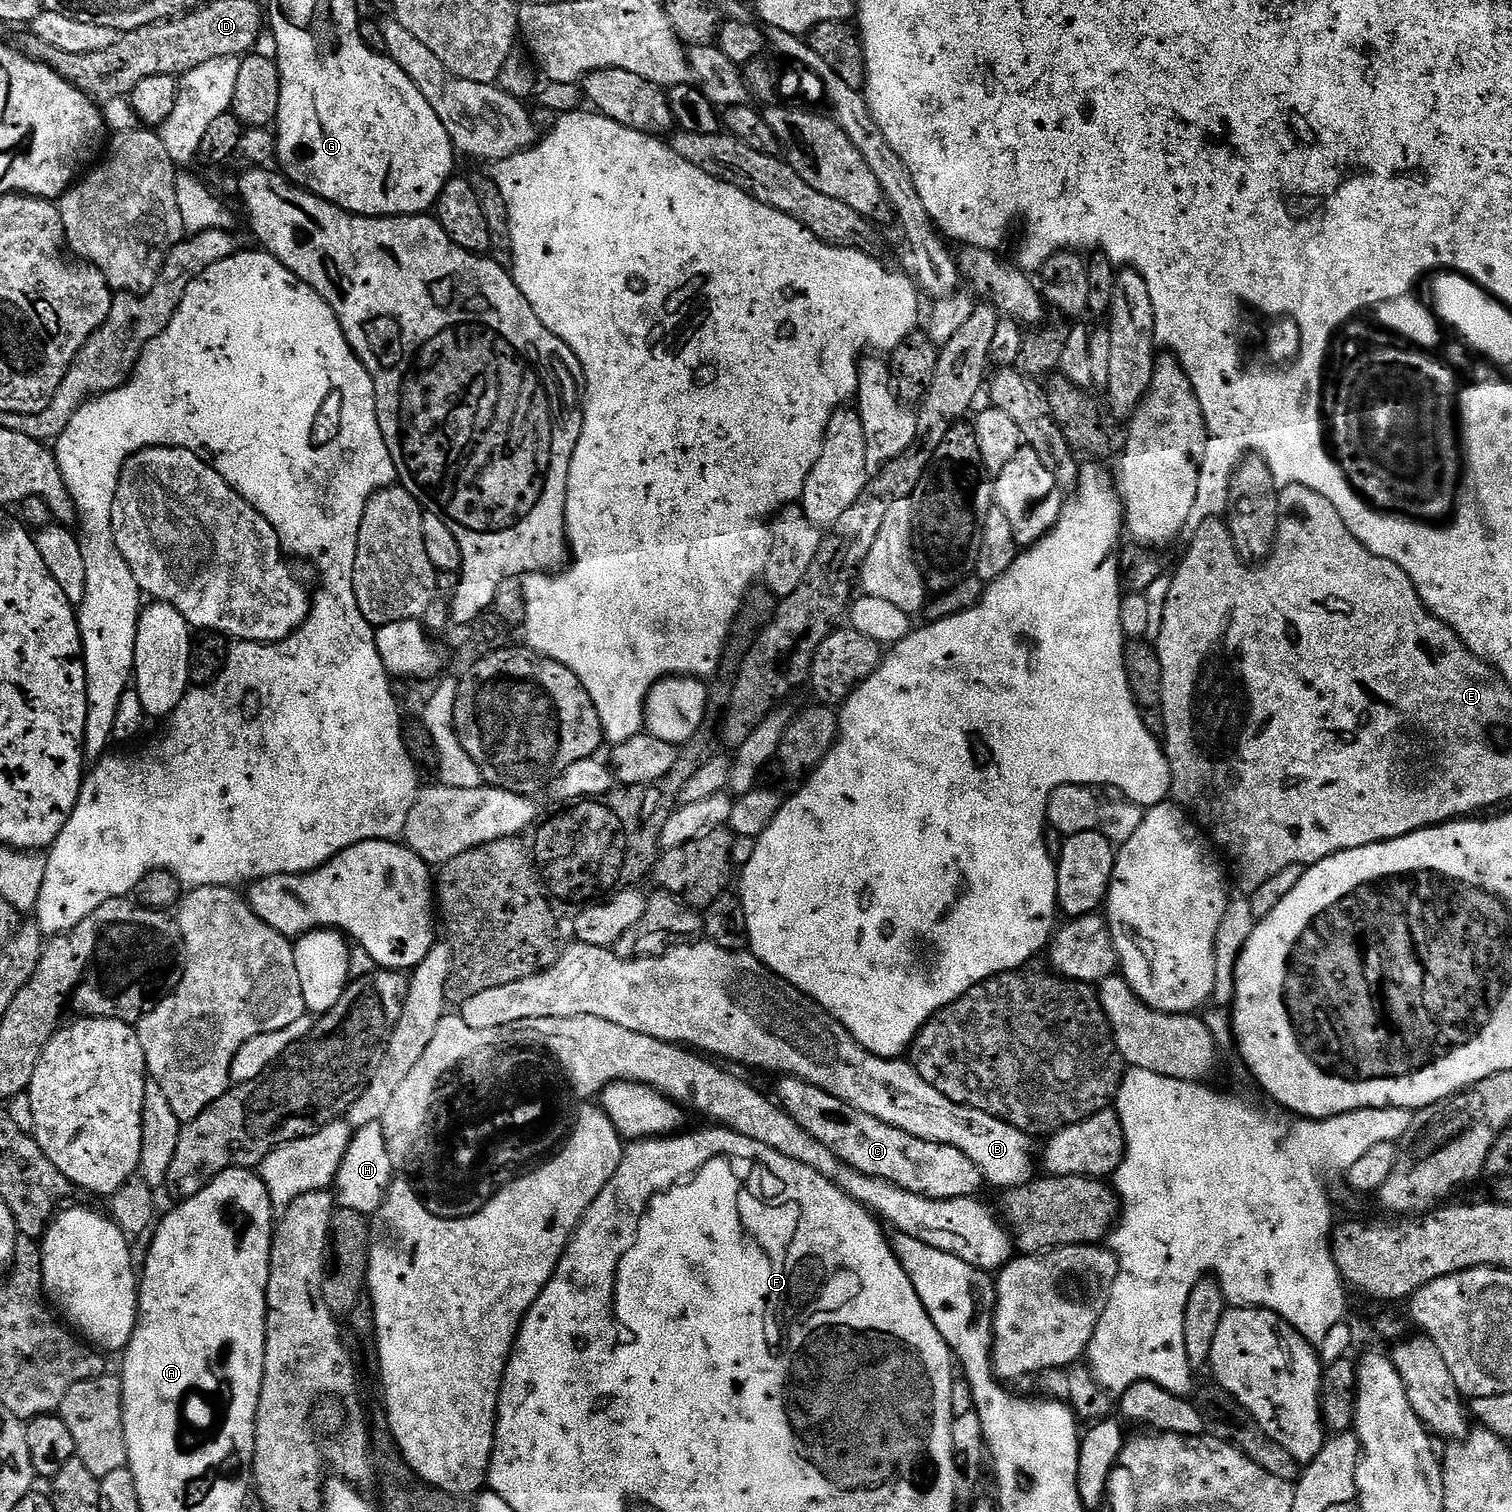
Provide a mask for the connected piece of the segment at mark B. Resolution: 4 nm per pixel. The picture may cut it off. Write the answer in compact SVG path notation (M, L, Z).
M928 1090L916 1096L915 1119L914 1131L918 1138L962 1150L962 1154L966 1154L966 1158L970 1158L970 1162L978 1166L989 1185L993 1184L994 1187L1000 1188L999 1190L1007 1190L1022 1186L1033 1179L1033 1141L1021 1128L1010 1126L1005 1120L986 1114L982 1110L974 1110L964 1104L945 1100L943 1096Z

